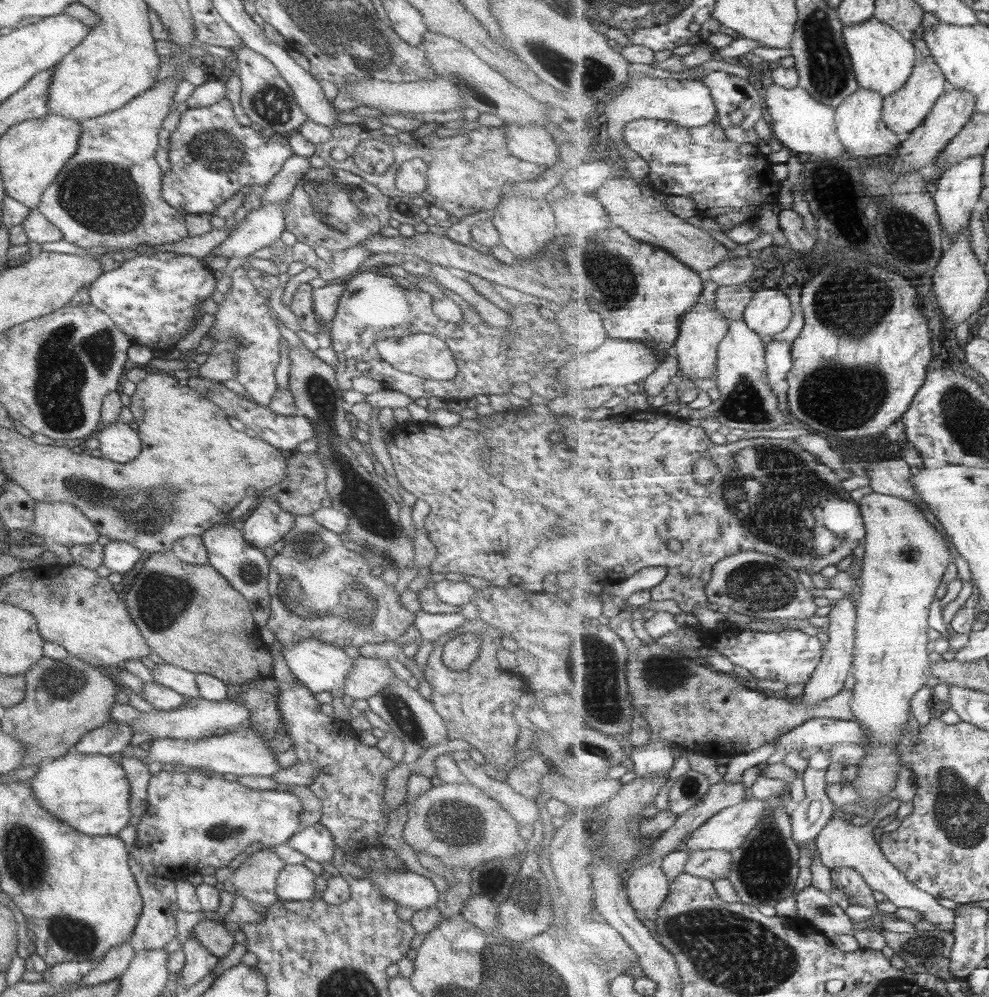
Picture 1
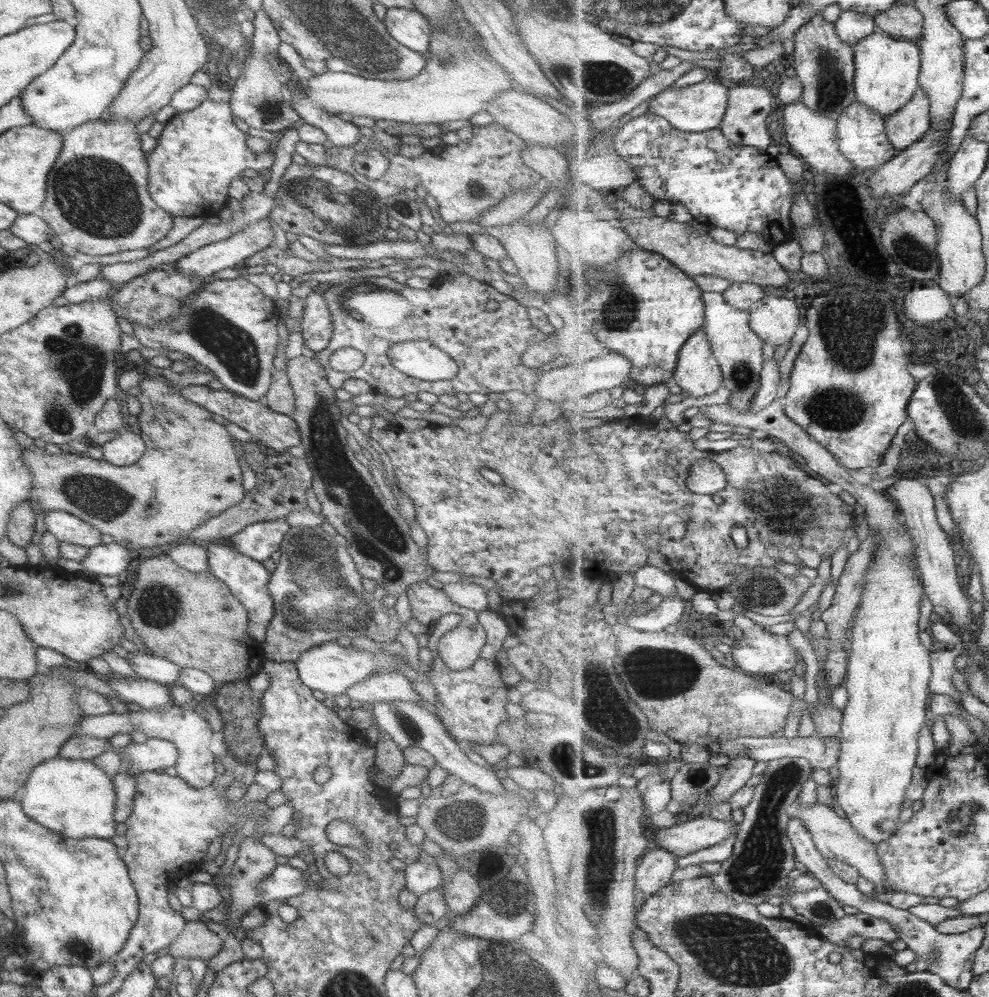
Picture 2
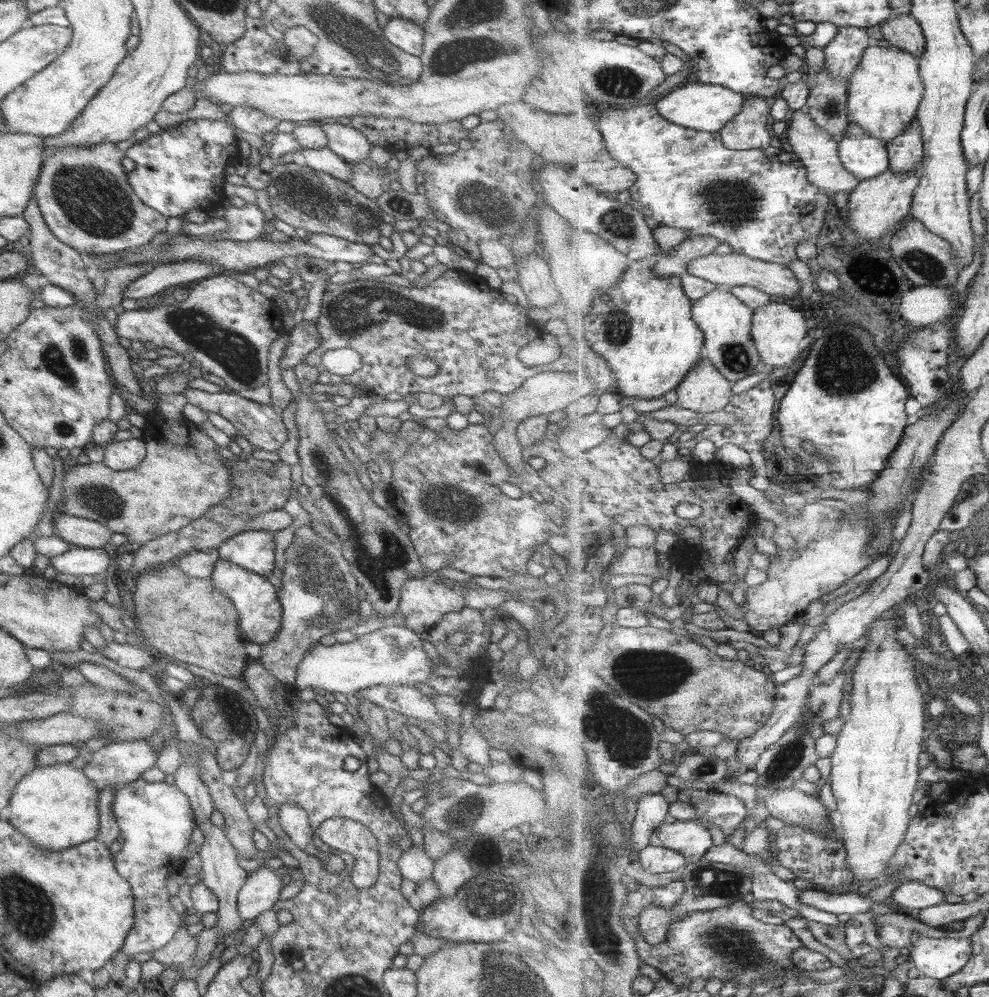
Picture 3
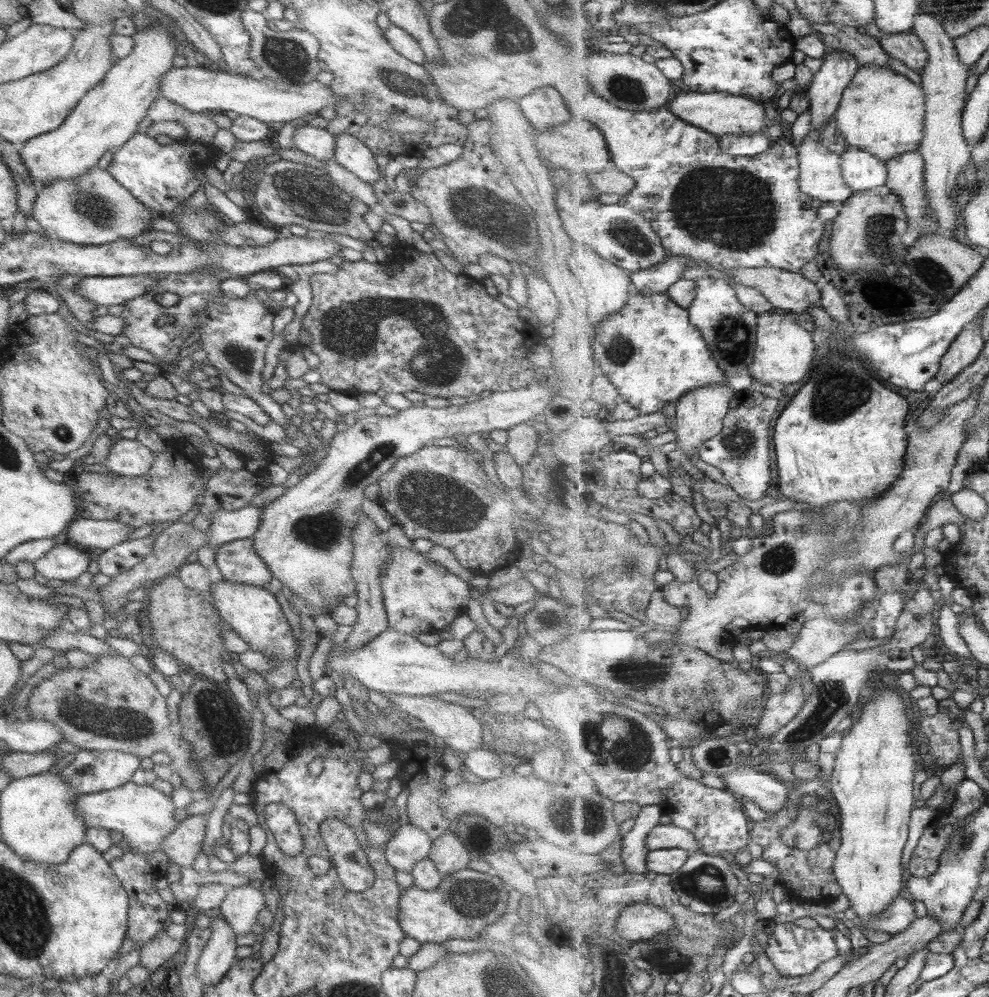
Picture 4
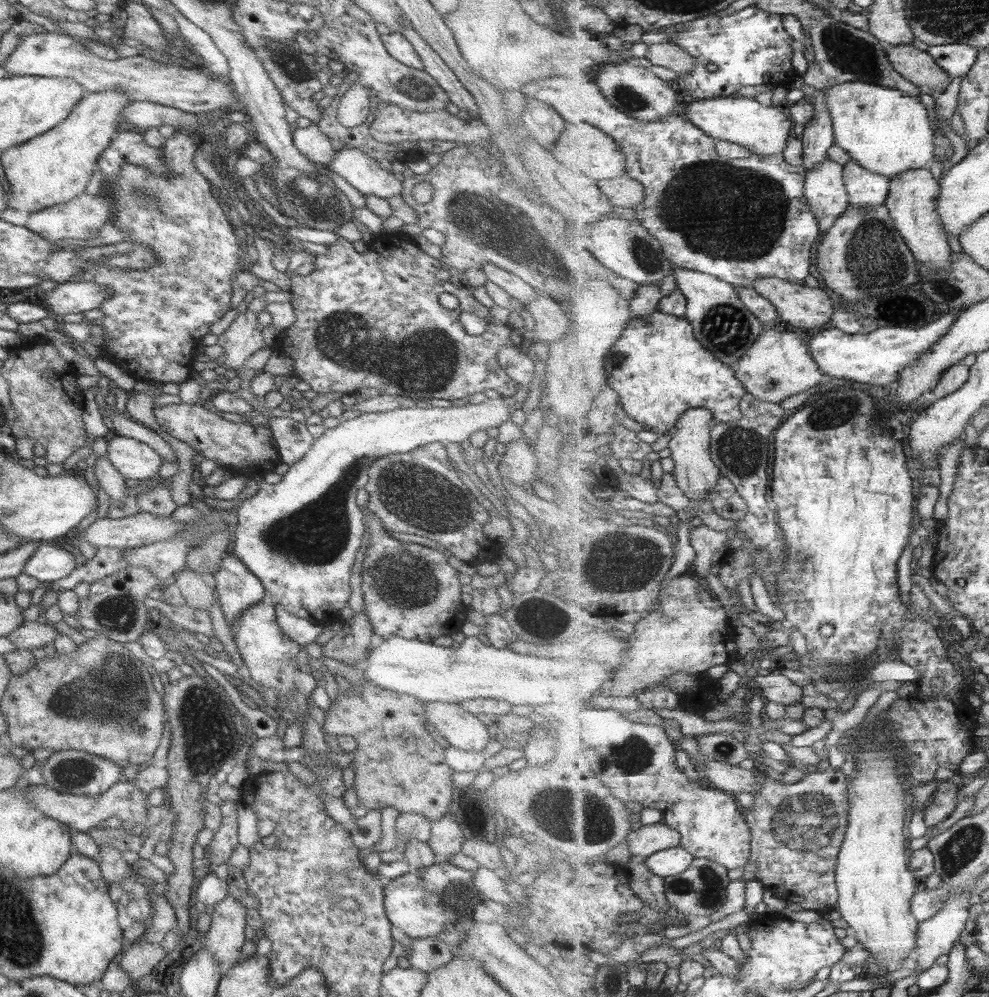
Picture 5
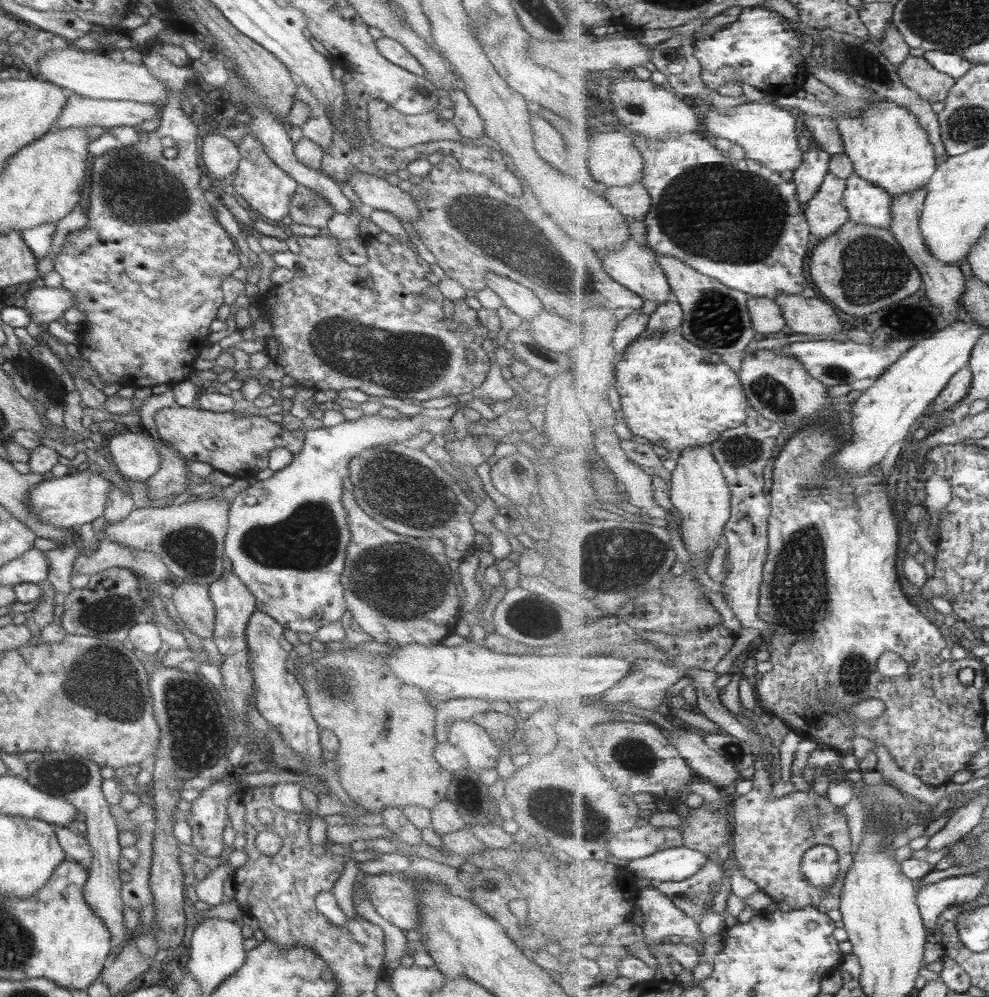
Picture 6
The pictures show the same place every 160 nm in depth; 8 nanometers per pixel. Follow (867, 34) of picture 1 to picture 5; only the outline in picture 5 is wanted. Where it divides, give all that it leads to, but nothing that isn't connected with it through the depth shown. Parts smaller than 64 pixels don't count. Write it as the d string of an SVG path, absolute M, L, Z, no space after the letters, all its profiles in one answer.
M842 82L829 88L825 102L830 106L834 120L836 143L847 150L858 163L877 174L887 175L890 179L910 168L928 167L935 156L936 133L931 128L929 110L921 98L909 96L895 87L872 82Z

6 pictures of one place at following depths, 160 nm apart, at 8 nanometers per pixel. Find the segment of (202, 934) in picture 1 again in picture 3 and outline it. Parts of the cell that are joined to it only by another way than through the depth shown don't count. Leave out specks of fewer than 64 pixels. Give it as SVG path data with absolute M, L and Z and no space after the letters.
M182 925L165 946L151 951L151 956L167 967L181 965L192 960L196 948L197 939L193 935L187 934Z

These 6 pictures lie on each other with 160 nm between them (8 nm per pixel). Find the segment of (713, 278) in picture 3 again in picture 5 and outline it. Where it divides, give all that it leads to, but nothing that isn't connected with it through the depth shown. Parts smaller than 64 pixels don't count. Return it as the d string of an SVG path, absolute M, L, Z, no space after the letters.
M781 277L759 278L759 280L753 282L752 287L777 308L782 320L793 327L807 330L813 328L826 329L831 326L829 322L833 320L835 306L833 306L831 296L819 287L811 288L806 284L791 282Z

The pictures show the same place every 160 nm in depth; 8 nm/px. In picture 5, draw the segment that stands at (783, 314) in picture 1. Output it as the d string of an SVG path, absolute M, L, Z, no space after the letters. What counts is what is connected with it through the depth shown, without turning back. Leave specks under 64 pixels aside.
M779 327L771 330L767 328L738 363L738 370L735 372L737 378L749 393L764 401L781 402L789 396L817 386L823 379L823 372L819 370L819 364L811 356L809 345L802 336Z

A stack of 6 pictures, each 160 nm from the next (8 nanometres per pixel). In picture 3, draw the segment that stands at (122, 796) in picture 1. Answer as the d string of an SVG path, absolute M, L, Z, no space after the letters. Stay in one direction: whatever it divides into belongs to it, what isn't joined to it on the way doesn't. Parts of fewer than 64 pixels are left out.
M69 763L35 767L11 792L7 803L9 816L5 822L45 852L78 846L97 837L97 792L80 767Z

